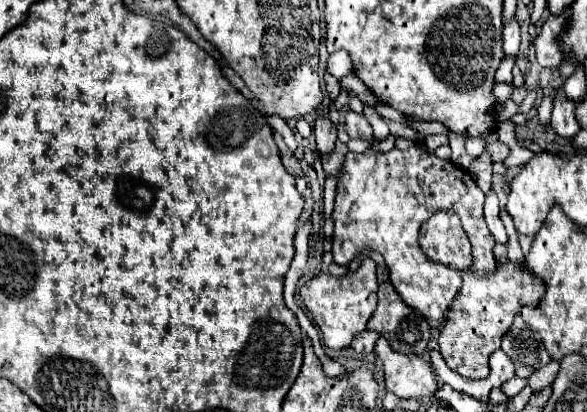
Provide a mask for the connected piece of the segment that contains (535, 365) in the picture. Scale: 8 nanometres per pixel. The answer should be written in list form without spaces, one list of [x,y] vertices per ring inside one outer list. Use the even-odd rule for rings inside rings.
[[[517,315],[513,327],[505,333],[501,349],[511,357],[517,375],[523,379],[551,361],[549,353],[545,351],[545,343],[541,343],[541,337],[537,335],[537,331],[533,331],[533,327],[523,323],[521,315]]]

